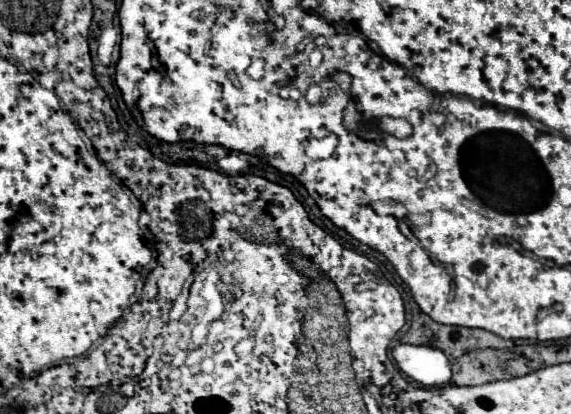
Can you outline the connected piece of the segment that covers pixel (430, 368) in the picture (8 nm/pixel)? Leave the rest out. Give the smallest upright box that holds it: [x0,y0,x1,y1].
[392,343,450,387]

